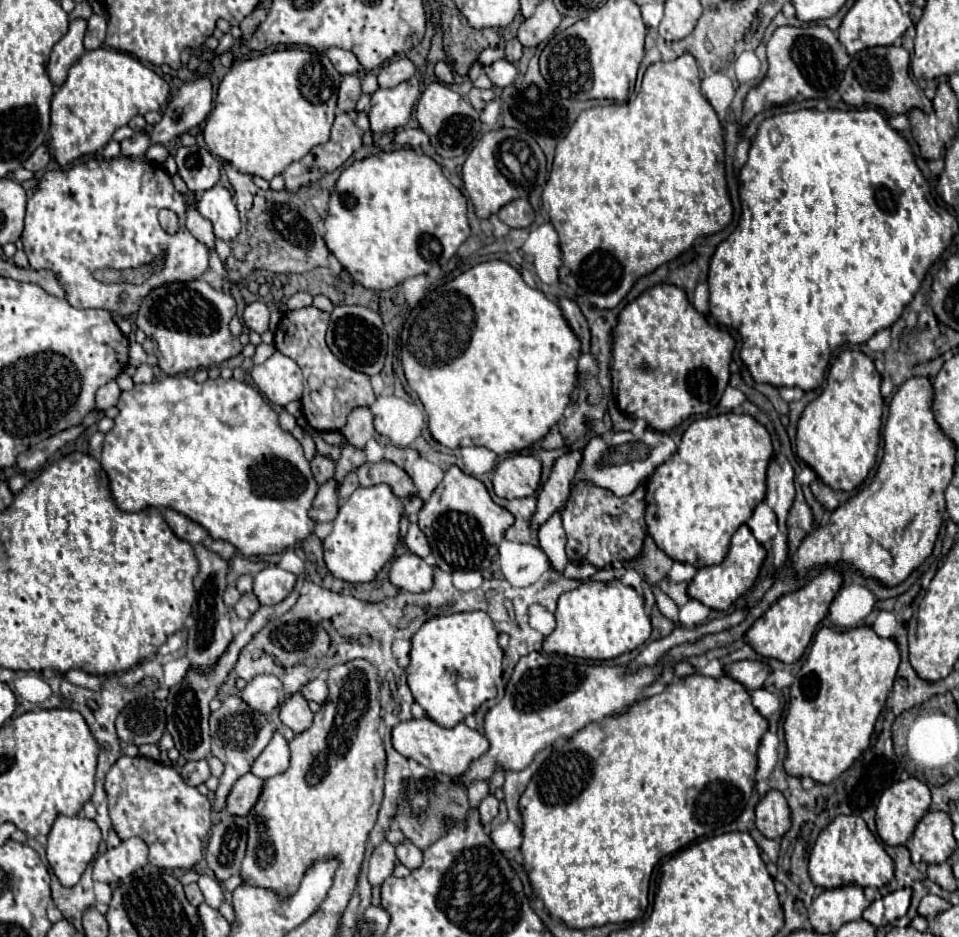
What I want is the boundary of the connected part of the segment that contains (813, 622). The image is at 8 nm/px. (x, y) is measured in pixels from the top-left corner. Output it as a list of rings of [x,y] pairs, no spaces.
[[[823,570],[817,578],[813,578],[807,586],[803,586],[797,592],[781,596],[749,630],[747,630],[747,642],[749,646],[763,658],[775,658],[783,664],[797,662],[805,648],[811,644],[811,638],[823,618],[827,616],[829,604],[833,602],[835,594],[841,588],[841,576],[833,570]]]

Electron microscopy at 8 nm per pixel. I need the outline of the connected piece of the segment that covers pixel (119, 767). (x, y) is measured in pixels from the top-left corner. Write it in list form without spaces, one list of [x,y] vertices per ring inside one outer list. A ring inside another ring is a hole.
[[[121,756],[107,772],[105,792],[109,796],[109,816],[121,840],[133,836],[149,846],[149,864],[161,870],[193,870],[203,858],[203,840],[211,830],[211,804],[187,786],[175,768],[137,756]]]

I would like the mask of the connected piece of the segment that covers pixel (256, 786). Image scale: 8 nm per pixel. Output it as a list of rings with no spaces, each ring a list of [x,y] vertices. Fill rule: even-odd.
[[[251,772],[243,774],[233,784],[233,788],[227,796],[225,810],[229,814],[235,814],[235,816],[245,816],[253,808],[253,802],[257,802],[257,794],[261,794],[261,782],[263,780]]]

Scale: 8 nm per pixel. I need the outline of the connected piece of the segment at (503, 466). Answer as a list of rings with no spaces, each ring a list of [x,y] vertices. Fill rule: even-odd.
[[[513,454],[497,464],[493,490],[499,498],[533,496],[541,484],[541,460],[531,454]]]

